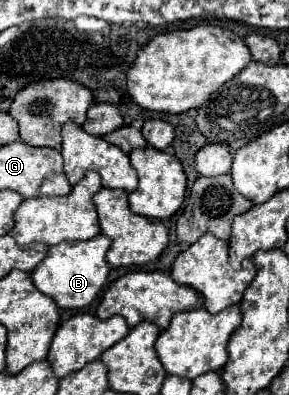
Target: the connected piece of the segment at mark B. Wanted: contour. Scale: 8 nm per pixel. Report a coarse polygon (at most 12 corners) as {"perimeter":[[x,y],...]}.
{"perimeter":[[109,237],[49,247],[33,285],[61,309],[101,293]]}

